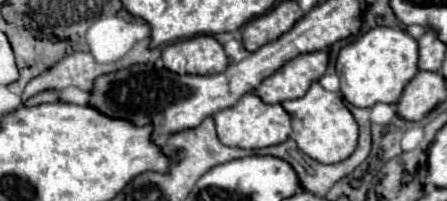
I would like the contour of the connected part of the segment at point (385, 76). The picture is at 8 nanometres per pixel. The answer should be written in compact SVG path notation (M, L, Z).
M372 28L344 46L336 58L340 92L352 106L370 108L378 102L394 104L416 72L416 40L400 28Z

